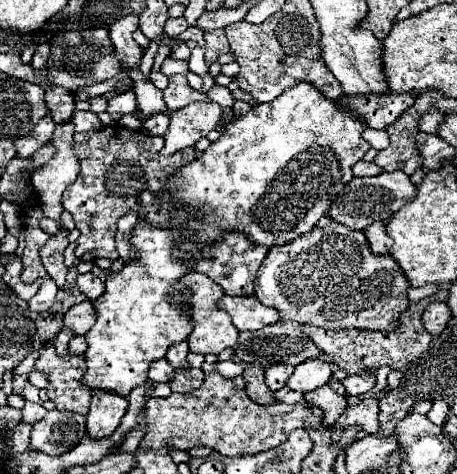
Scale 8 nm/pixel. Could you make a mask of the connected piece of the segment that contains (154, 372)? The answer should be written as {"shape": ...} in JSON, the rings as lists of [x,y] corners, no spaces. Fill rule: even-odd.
{"shape":[[[161,359],[161,361],[155,361],[149,369],[149,381],[155,381],[155,383],[169,383],[173,379],[173,367],[169,365],[167,359]]]}

